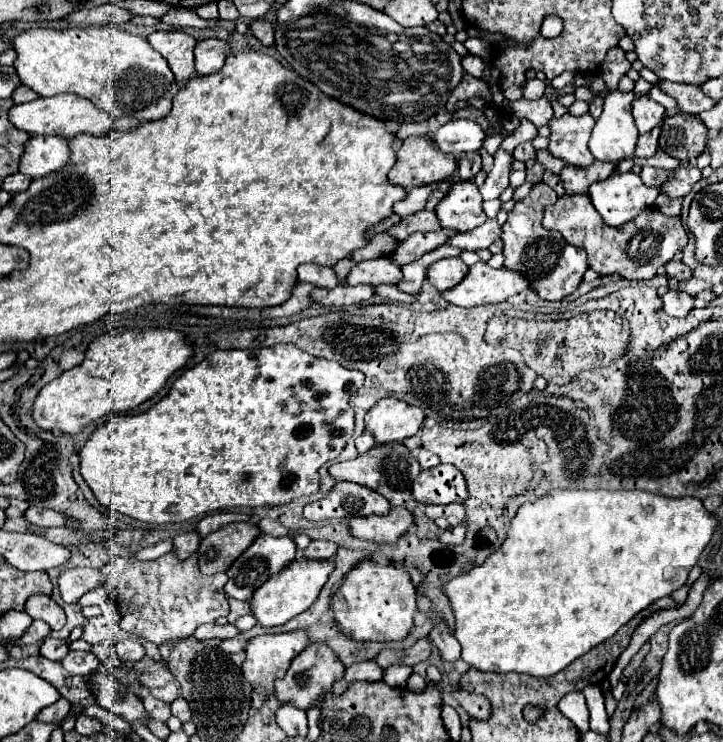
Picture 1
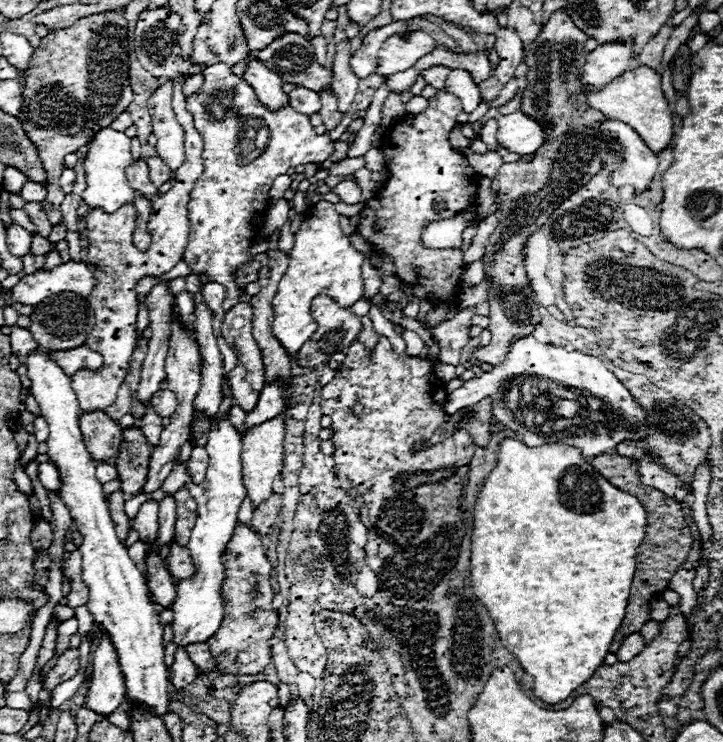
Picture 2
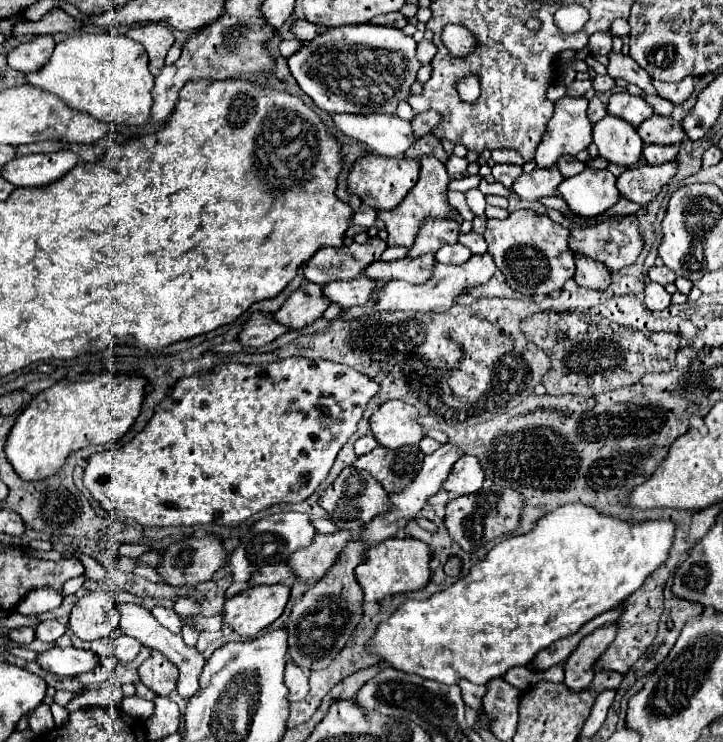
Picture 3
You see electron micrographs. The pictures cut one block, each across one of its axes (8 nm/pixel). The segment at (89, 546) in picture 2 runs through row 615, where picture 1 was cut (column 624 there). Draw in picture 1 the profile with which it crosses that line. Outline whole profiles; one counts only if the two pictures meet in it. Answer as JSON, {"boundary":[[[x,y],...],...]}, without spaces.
{"boundary":[[[612,90],[604,98],[604,110],[590,136],[590,152],[602,162],[620,162],[634,154],[638,130],[632,118],[634,92]]]}

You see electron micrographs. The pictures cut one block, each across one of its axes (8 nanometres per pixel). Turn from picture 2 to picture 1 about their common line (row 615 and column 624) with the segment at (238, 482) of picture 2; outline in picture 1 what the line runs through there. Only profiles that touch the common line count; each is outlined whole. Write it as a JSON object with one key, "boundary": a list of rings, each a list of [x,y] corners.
{"boundary":[[[612,174],[602,182],[594,182],[588,196],[608,226],[622,226],[636,218],[642,210],[654,206],[660,194],[658,186],[646,186],[638,174]]]}

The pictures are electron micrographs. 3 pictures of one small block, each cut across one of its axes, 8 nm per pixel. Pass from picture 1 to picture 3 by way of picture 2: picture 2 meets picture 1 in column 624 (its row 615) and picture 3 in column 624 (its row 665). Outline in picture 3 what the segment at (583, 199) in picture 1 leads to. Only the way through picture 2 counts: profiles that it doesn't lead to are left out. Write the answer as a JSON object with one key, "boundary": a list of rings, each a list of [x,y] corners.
{"boundary":[[[612,216],[594,226],[572,228],[568,244],[570,244],[570,250],[576,252],[578,256],[586,256],[596,262],[602,262],[610,272],[616,272],[626,266],[632,266],[638,260],[644,248],[644,236],[640,232],[638,216]]]}

